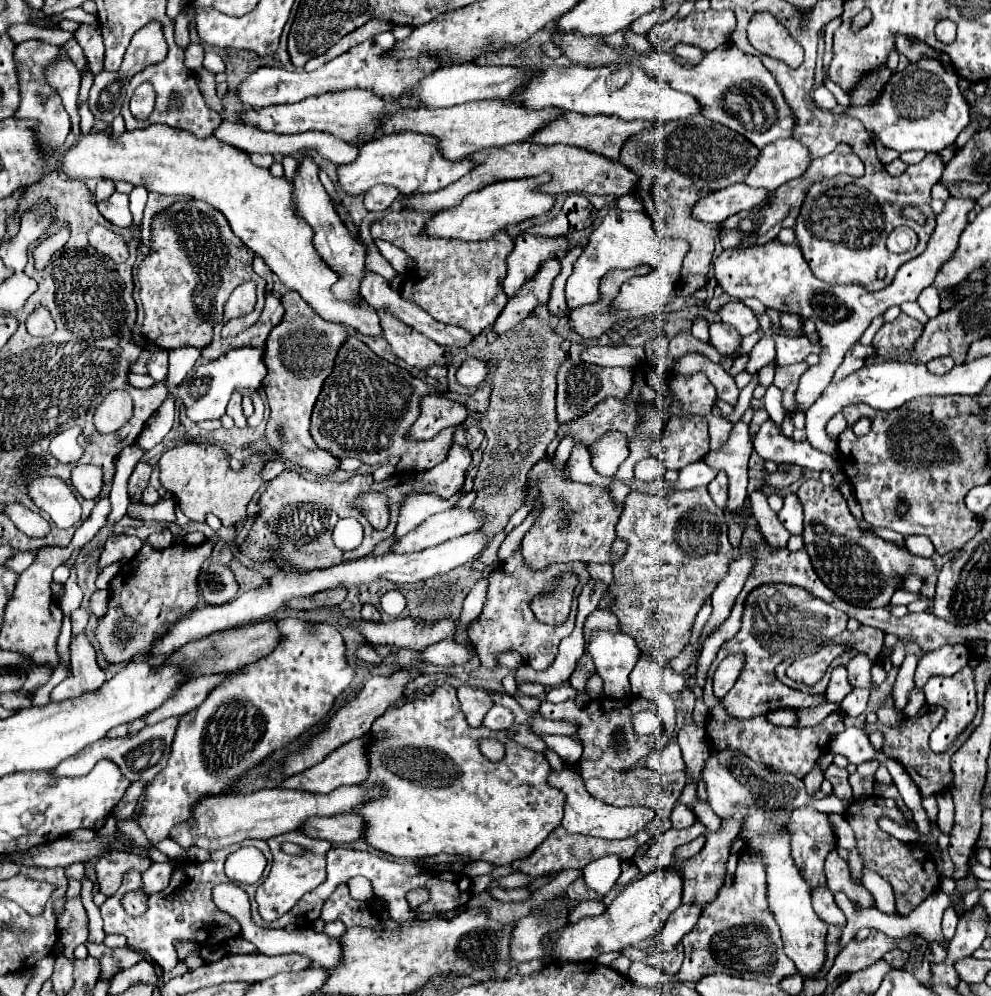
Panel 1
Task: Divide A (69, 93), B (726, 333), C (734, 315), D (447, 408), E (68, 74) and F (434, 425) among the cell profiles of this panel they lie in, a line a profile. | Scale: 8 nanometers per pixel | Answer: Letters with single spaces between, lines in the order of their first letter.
A E
B
C
D F

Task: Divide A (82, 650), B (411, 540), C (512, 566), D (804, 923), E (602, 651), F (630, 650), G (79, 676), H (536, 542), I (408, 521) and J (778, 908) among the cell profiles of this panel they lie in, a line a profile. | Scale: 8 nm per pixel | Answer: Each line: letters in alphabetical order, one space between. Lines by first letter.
A G
B
C
D J
E F
H
I

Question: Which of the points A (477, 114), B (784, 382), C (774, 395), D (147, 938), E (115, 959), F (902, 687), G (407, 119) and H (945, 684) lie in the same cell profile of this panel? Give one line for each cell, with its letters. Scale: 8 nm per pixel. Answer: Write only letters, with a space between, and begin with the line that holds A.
A G
B
C
D
E
F
H

